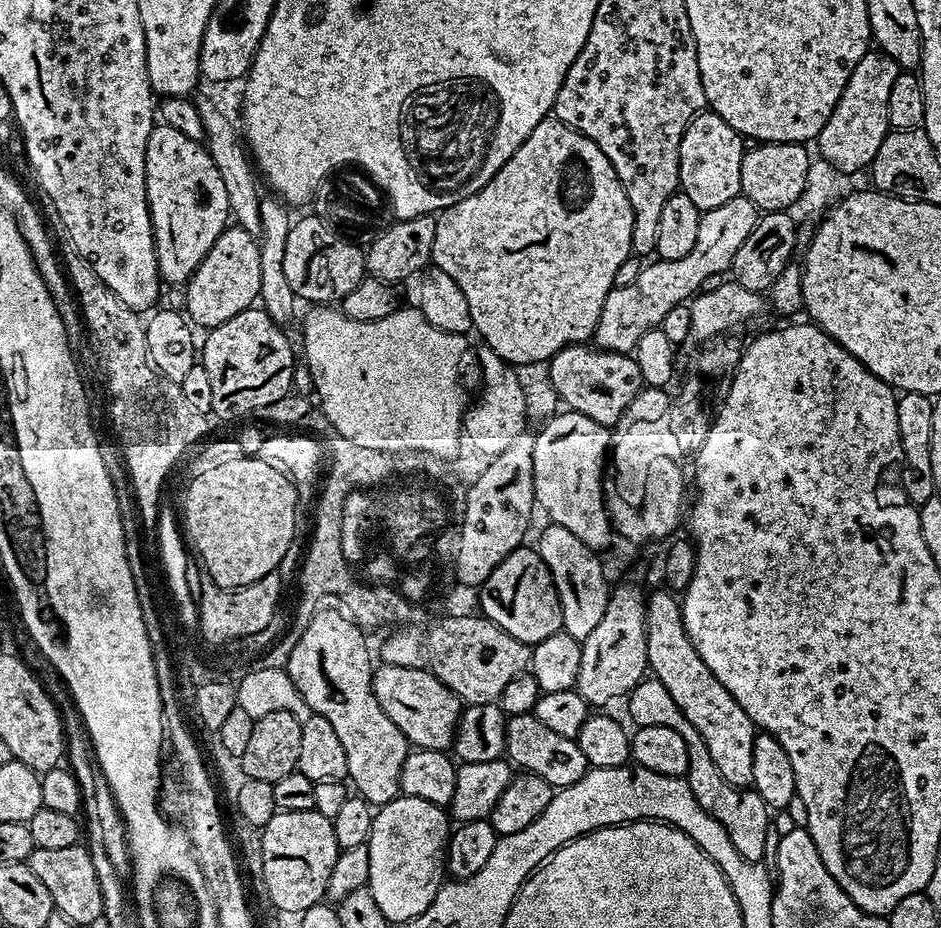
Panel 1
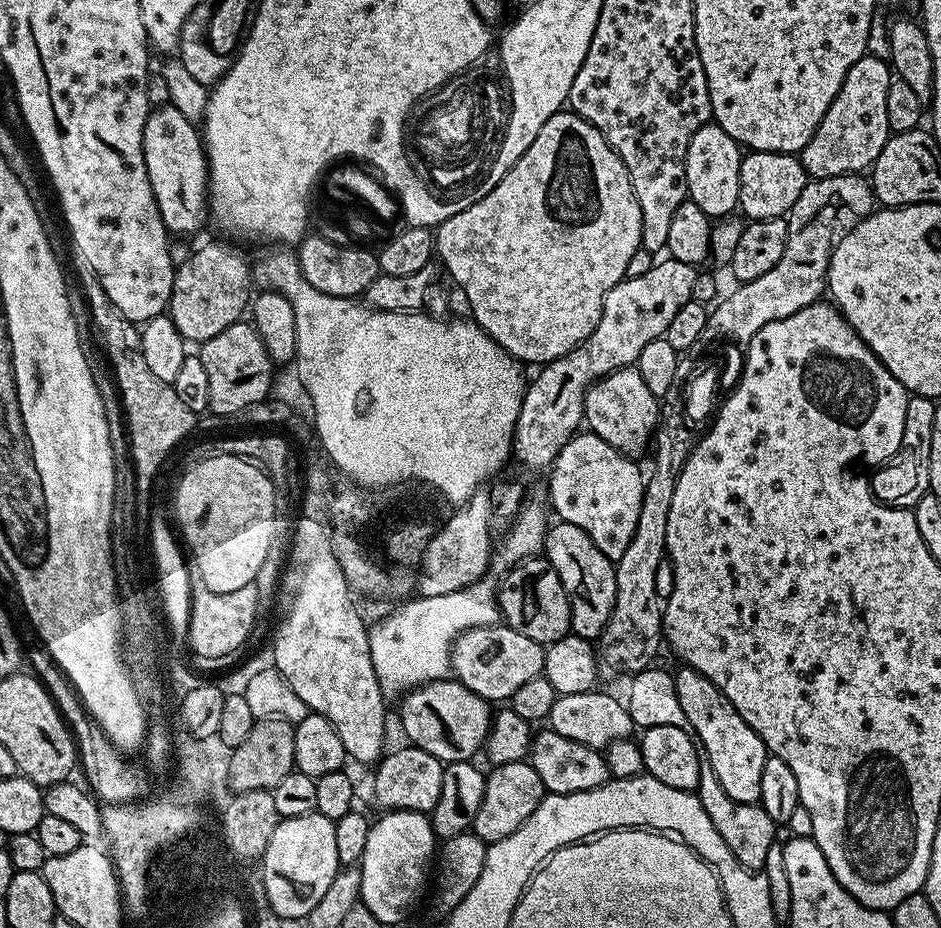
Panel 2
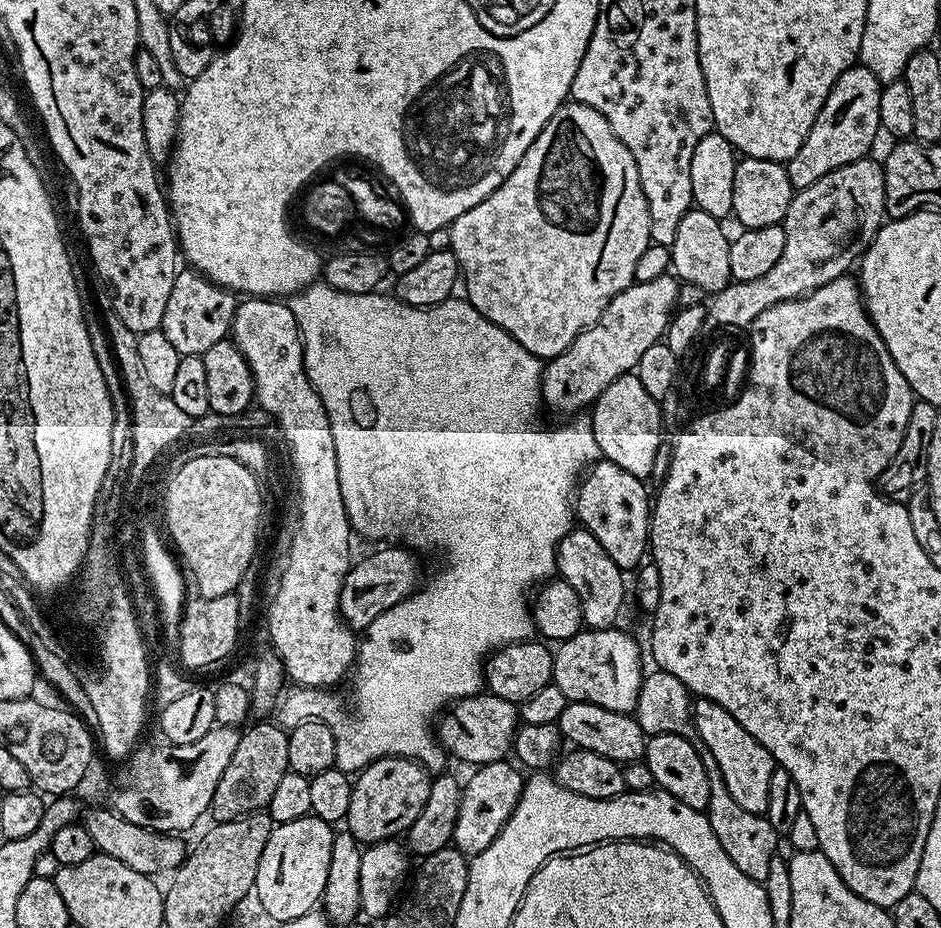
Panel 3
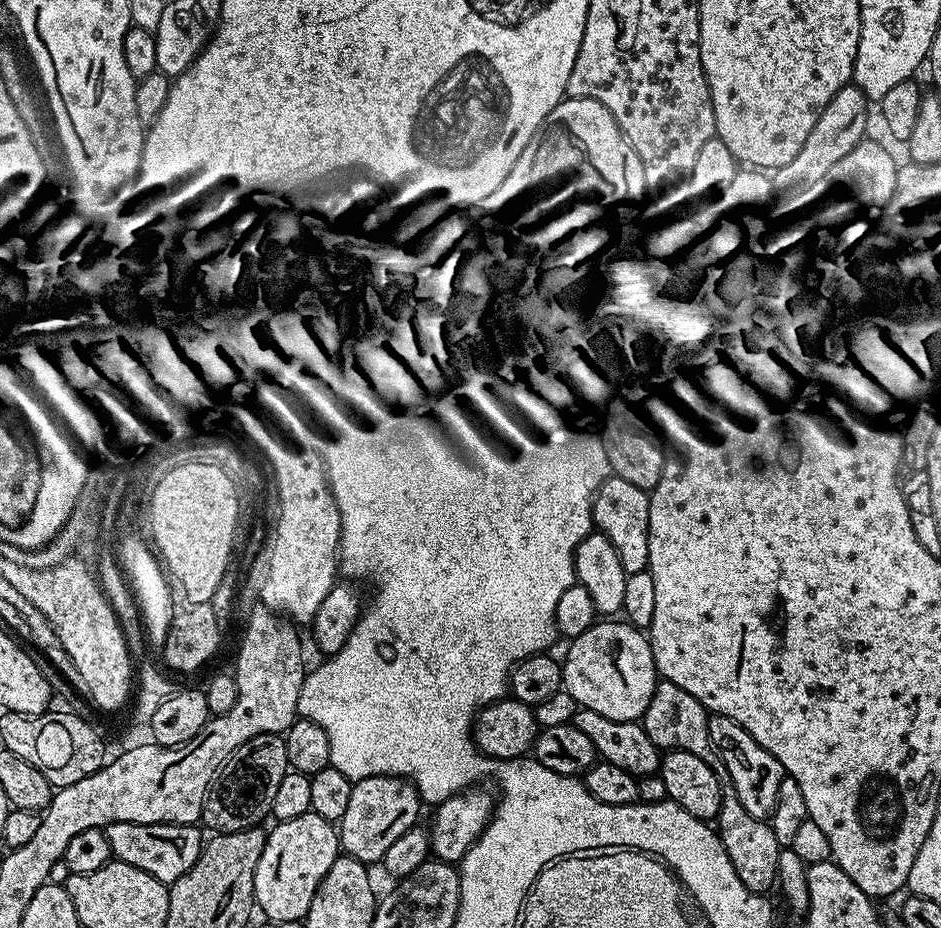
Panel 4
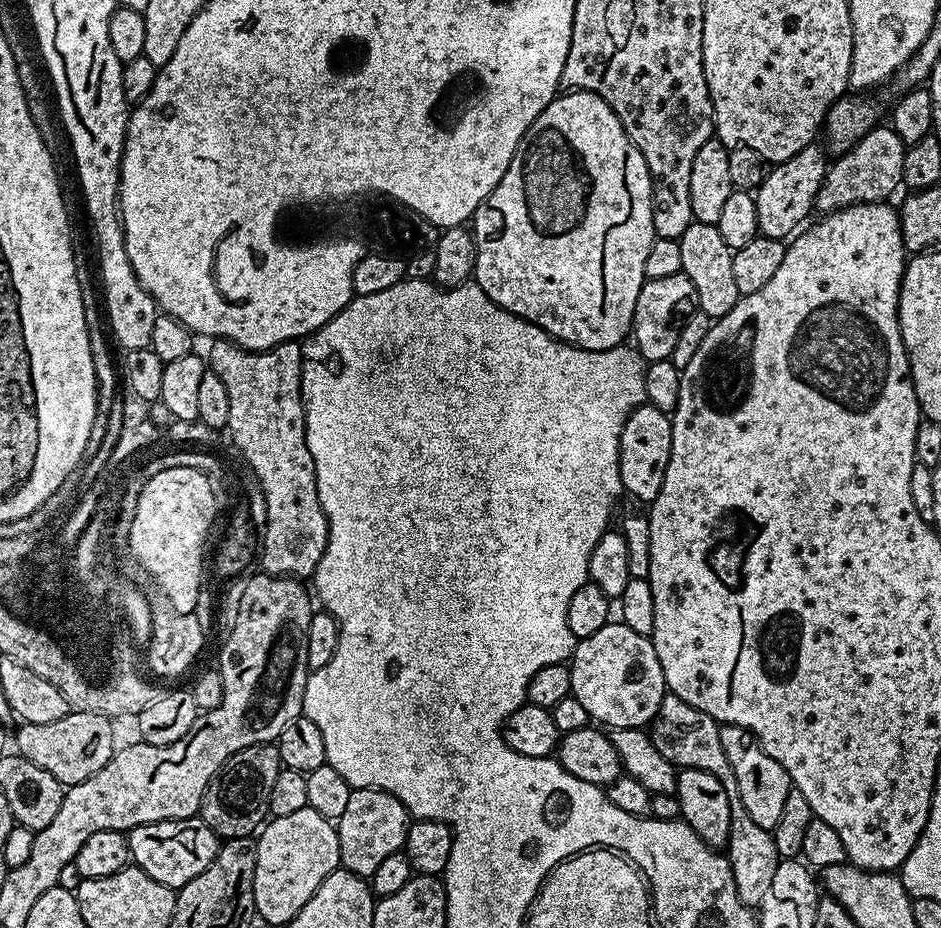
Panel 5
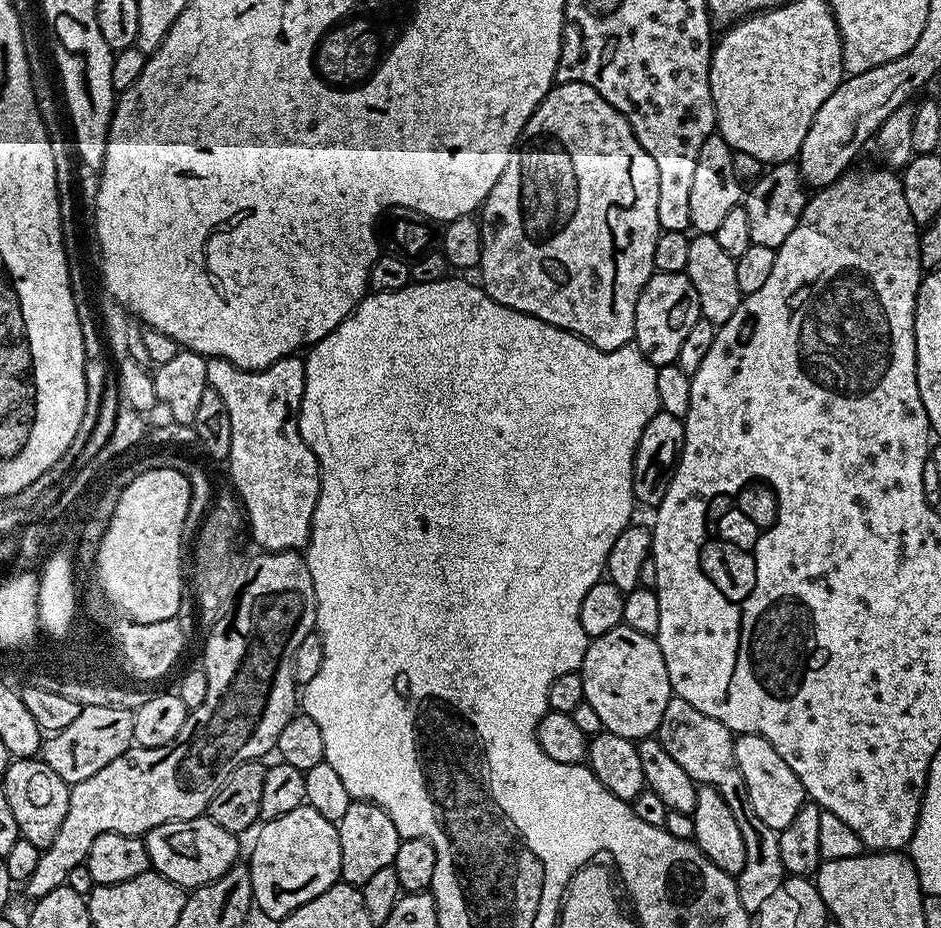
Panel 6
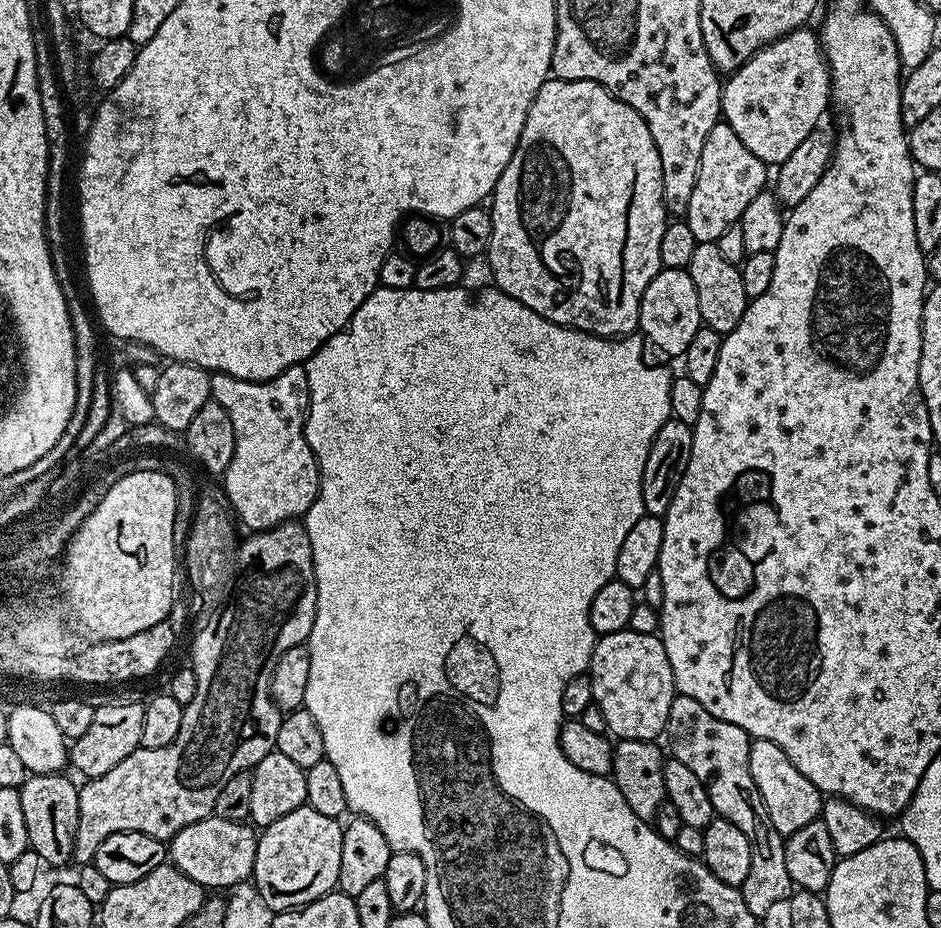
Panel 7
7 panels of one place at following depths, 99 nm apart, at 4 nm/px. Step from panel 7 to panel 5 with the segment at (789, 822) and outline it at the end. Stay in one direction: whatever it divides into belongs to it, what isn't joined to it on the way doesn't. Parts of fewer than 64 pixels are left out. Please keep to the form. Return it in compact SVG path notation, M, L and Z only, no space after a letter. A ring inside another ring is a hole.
M720 724L722 750L726 750L726 762L730 762L730 770L734 770L734 778L738 782L738 794L742 798L742 806L746 806L746 814L758 822L758 826L769 830L778 826L778 818L782 818L782 810L786 807L786 798L793 792L792 779L786 770L766 750L754 742L751 732L742 726Z

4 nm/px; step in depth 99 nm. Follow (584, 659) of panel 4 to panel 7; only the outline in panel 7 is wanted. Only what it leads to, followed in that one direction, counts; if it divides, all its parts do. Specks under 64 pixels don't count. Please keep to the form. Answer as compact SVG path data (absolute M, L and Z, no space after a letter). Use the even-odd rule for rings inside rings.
M625 630L599 637L592 651L590 675L594 686L593 701L606 718L608 732L622 740L655 741L656 735L663 733L668 726L670 702L676 697L674 674L670 670L670 658L666 658L664 644L659 635L638 634Z

